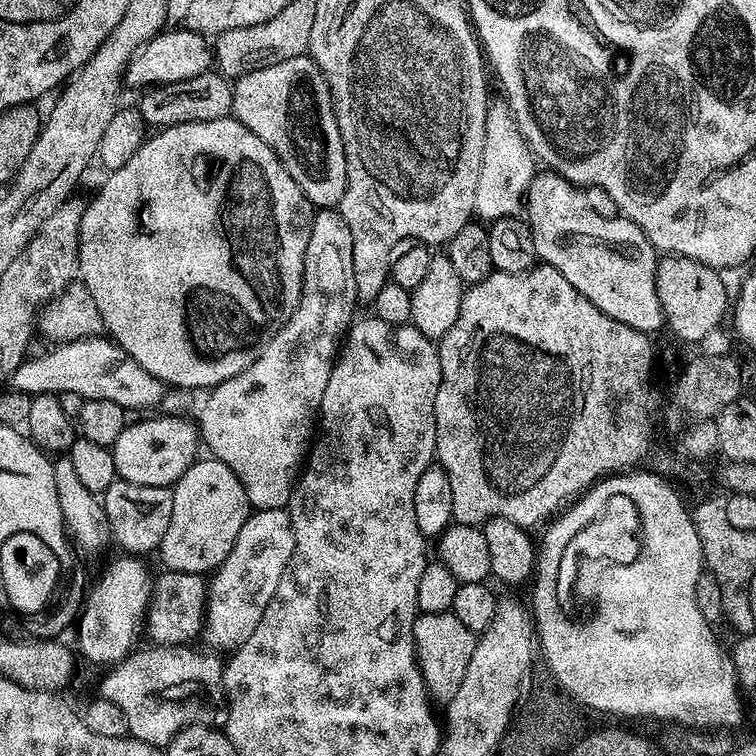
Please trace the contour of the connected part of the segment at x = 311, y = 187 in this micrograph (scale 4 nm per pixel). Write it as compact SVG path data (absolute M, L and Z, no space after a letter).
M311 56L290 58L235 77L231 115L278 154L312 205L317 209L339 205L346 194L348 163L328 83Z

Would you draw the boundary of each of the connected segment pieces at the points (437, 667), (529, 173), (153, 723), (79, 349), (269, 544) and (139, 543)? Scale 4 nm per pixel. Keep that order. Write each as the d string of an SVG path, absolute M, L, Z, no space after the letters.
M451 612L417 615L412 633L416 639L416 659L429 697L440 706L447 706L454 694L458 694L458 686L462 686L470 654L474 654L477 633L466 630Z
M493 99L486 110L486 142L482 150L482 170L478 174L478 194L474 194L475 215L484 222L503 216L520 216L526 204L528 187L537 171L537 161L522 134L516 113L507 99Z
M148 646L145 652L133 650L122 660L117 660L100 680L99 695L114 702L122 710L128 723L128 735L136 740L157 746L167 746L183 728L201 719L200 707L211 688L219 689L222 684L222 664L215 655L199 656L190 646Z
M87 336L82 340L72 340L69 342L59 343L46 354L46 358L34 358L29 360L25 358L14 370L10 381L11 387L17 392L26 392L29 396L41 396L47 392L59 394L78 394L84 400L101 400L102 402L118 402L126 410L132 408L152 408L155 404L160 404L164 400L166 385L163 384L150 370L144 370L138 366L138 362L131 360L120 345L111 339L99 336Z
M262 508L249 515L238 532L234 550L230 550L230 554L226 554L226 562L211 573L206 588L202 639L210 647L217 648L212 650L231 654L246 642L246 638L250 638L250 634L254 634L293 554L292 523L285 509Z
M117 479L112 483L109 488L102 493L102 503L105 508L106 518L108 519L108 531L110 533L111 539L113 541L117 540L118 543L121 544L122 547L125 548L125 553L128 554L140 554L136 552L152 552L155 553L157 549L160 547L160 543L162 542L162 538L166 534L166 529L170 526L170 514L174 510L174 498L172 497L172 488L159 488L158 486L138 486L134 482L126 482L125 480Z

